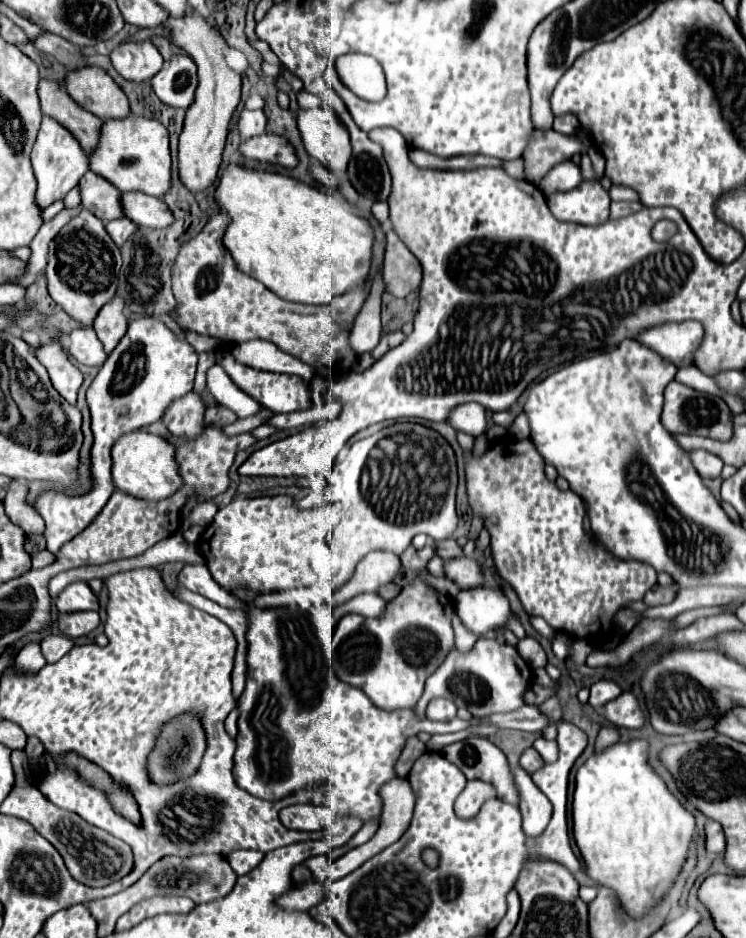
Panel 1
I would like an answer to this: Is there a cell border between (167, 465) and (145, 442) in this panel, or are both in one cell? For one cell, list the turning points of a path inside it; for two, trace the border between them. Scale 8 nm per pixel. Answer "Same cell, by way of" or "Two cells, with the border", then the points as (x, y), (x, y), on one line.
Same cell, by way of (164, 454)

